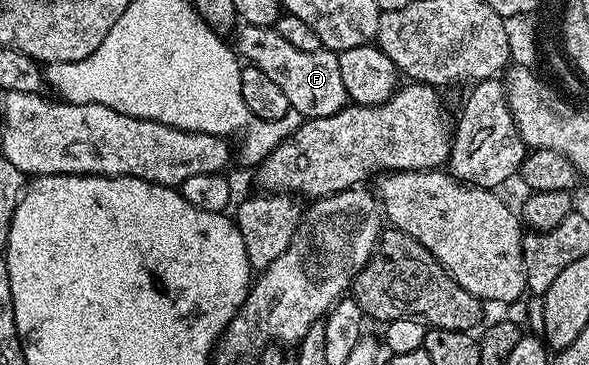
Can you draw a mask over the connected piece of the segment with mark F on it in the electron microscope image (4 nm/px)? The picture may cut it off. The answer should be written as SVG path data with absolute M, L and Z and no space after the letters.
M241 25L236 28L237 43L235 50L246 64L263 69L287 97L290 108L298 110L305 119L331 117L347 105L347 96L343 89L343 77L339 73L338 52L324 49L315 53L303 53L295 45L279 37L276 26L251 27Z

